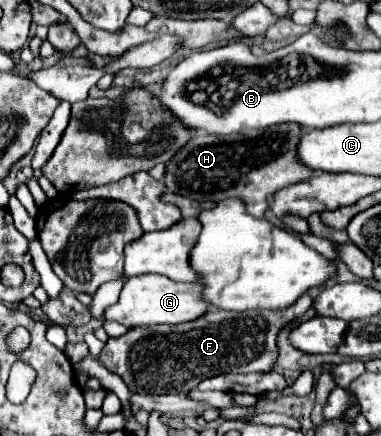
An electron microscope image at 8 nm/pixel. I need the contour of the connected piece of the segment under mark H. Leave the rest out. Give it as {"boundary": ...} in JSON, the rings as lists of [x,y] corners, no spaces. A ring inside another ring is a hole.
{"boundary":[[[281,124],[265,130],[251,130],[247,134],[229,134],[225,138],[197,134],[197,138],[185,144],[173,160],[167,162],[165,186],[167,190],[189,196],[197,202],[243,198],[249,214],[263,218],[275,192],[315,174],[297,158],[297,142],[301,142],[301,132],[303,128],[297,124]]]}

